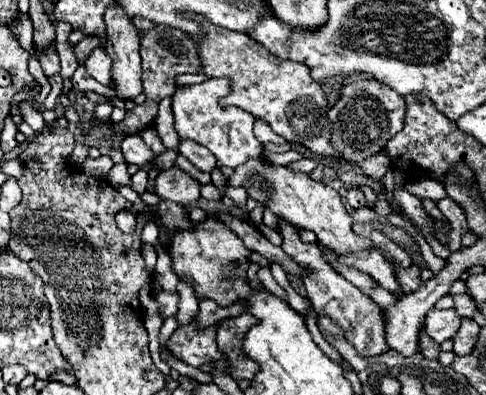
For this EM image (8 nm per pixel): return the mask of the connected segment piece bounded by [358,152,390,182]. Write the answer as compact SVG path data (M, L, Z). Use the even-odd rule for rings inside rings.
M380 152L380 154L372 156L372 158L366 158L366 160L360 162L358 166L362 166L368 176L372 176L372 178L378 180L378 182L382 182L384 172L390 168L390 158L388 158L386 152Z

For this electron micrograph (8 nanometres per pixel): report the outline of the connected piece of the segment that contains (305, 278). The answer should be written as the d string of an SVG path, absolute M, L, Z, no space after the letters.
M280 220L280 234L284 238L282 242L282 250L294 260L298 262L298 266L304 270L302 272L302 282L306 288L306 294L314 306L314 310L318 314L332 314L332 318L336 318L336 322L340 322L340 326L344 326L346 330L346 340L356 348L358 354L362 356L378 356L390 350L388 342L386 342L386 320L384 320L384 312L376 306L376 302L372 302L366 294L362 294L360 288L356 288L352 282L348 282L342 274L338 274L322 256L320 248L316 244L306 244L298 238L298 230L288 224L286 220Z

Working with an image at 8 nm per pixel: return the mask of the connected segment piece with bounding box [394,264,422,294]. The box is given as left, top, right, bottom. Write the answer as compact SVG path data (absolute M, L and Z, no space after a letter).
M412 264L408 270L402 270L402 268L396 268L394 266L394 270L396 270L396 274L398 274L398 278L400 278L400 286L404 286L404 292L406 294L410 294L410 292L414 292L422 282L420 282L420 268L416 266L416 264Z

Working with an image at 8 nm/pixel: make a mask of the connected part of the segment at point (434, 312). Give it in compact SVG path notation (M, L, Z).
M432 308L424 320L424 332L436 342L444 342L452 338L458 324L460 324L460 316L456 314L456 310Z

